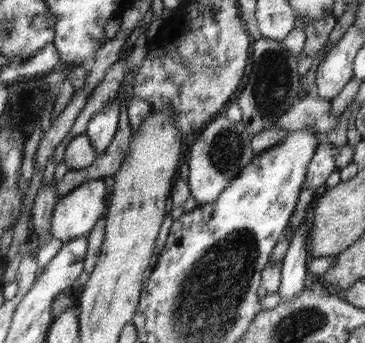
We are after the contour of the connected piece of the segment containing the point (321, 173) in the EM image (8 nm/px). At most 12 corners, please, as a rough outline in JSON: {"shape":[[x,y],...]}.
{"shape":[[318,143],[307,170],[307,186],[314,191],[338,169],[336,147]]}

